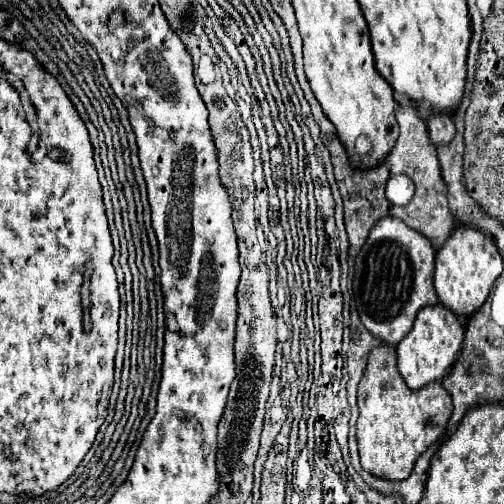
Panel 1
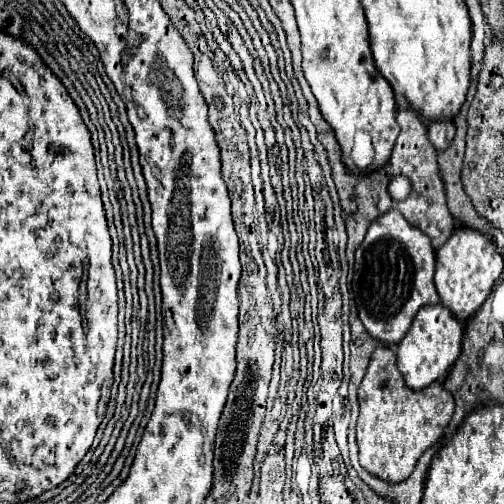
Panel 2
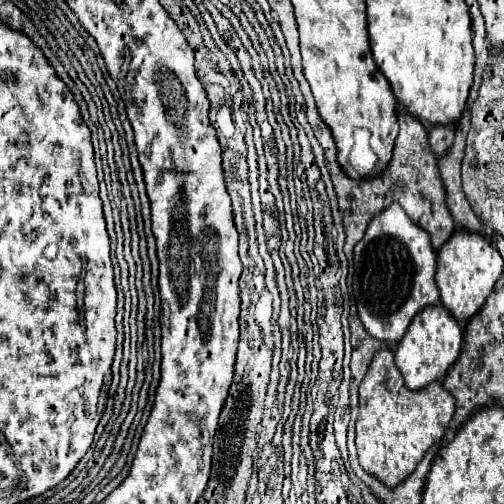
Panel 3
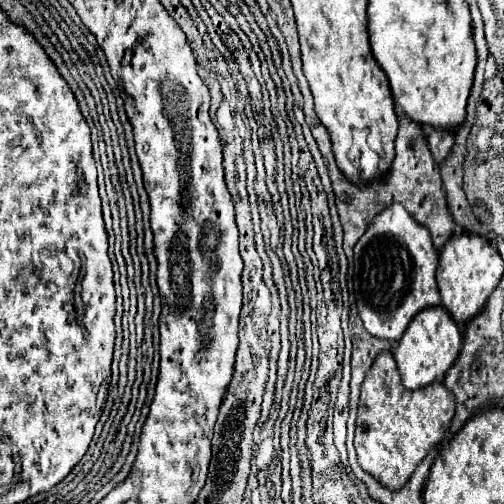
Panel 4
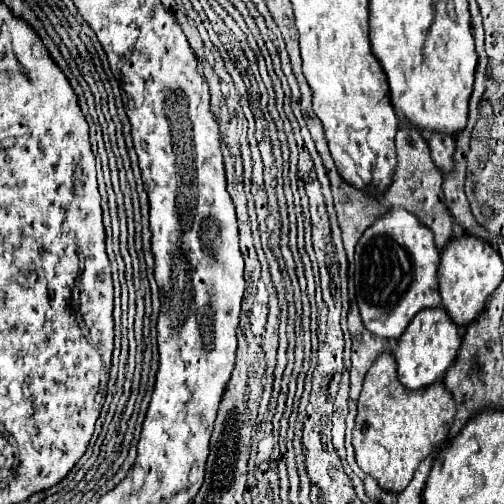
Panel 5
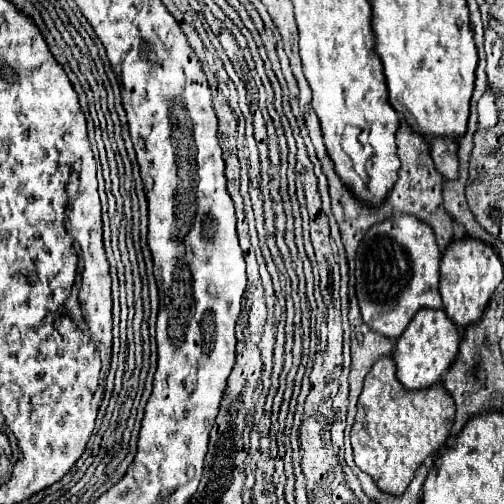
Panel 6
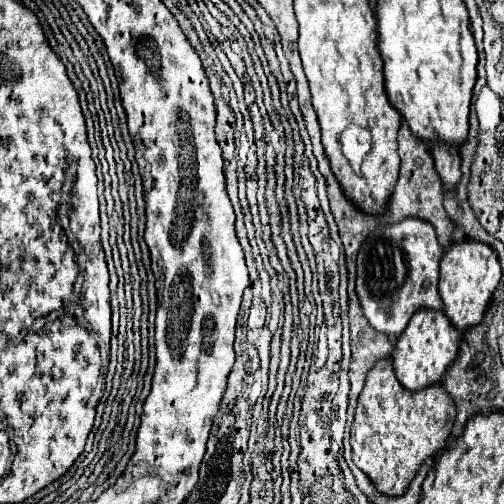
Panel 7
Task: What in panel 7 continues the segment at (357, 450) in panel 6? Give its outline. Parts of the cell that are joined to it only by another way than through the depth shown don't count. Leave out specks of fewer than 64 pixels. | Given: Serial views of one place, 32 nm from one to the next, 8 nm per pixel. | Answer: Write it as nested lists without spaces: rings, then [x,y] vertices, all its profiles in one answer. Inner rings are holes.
[[[380,360],[366,378],[352,422],[352,460],[386,496],[402,496],[414,480],[420,464],[442,450],[456,418],[454,400],[440,386],[410,392],[394,376],[390,360]]]

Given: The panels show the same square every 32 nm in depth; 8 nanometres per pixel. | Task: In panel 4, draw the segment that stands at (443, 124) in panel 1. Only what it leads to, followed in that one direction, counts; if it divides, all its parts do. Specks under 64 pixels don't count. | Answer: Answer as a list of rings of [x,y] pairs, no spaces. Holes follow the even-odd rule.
[[[432,130],[428,136],[428,146],[430,146],[430,152],[436,158],[436,162],[442,164],[446,160],[446,156],[450,156],[450,150],[454,146],[454,134],[444,132],[444,130]]]

